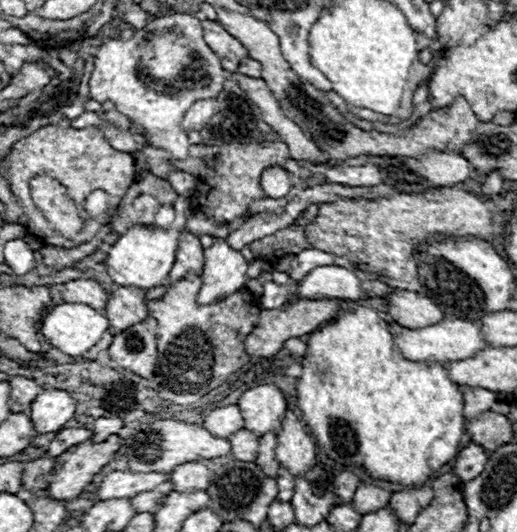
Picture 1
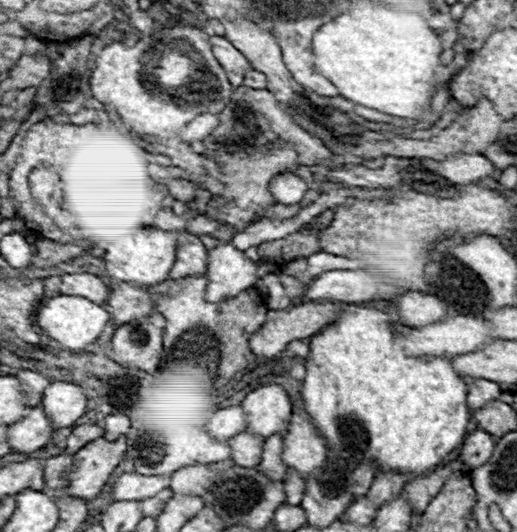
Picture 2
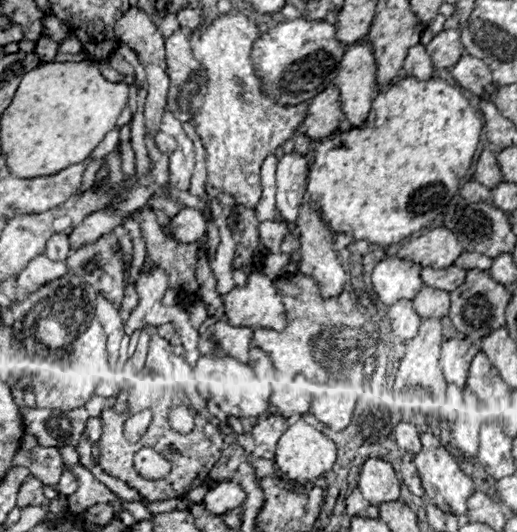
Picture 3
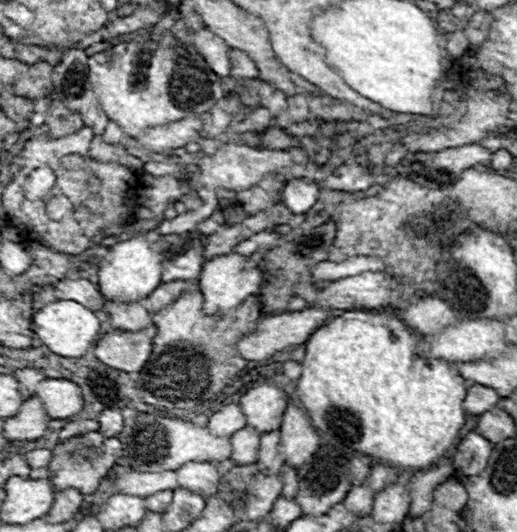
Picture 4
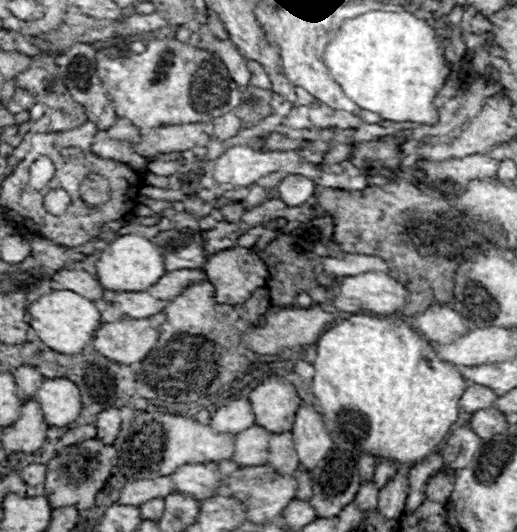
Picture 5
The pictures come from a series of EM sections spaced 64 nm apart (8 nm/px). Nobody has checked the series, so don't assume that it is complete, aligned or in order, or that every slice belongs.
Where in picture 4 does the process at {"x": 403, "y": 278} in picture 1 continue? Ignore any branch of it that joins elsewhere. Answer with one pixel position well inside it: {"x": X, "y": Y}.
{"x": 409, "y": 227}

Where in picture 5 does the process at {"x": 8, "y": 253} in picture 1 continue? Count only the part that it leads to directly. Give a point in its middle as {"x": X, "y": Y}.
{"x": 15, "y": 249}

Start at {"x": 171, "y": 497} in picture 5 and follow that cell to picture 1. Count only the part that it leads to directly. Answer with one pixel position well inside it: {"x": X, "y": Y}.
{"x": 177, "y": 506}

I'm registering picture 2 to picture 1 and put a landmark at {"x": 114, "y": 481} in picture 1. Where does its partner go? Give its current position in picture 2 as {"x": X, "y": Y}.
{"x": 124, "y": 483}

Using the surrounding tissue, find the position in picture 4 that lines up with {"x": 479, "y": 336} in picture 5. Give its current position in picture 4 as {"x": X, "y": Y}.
{"x": 473, "y": 329}

